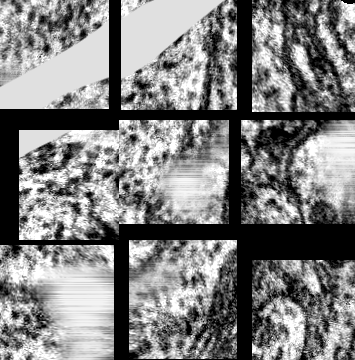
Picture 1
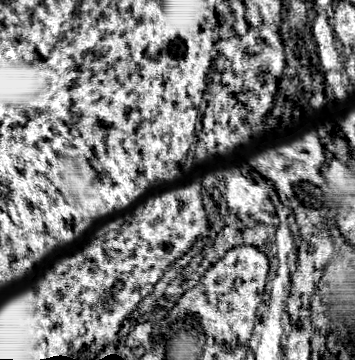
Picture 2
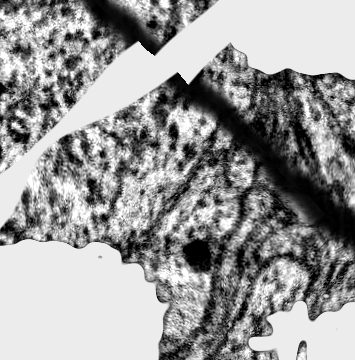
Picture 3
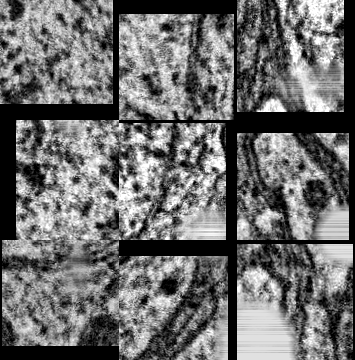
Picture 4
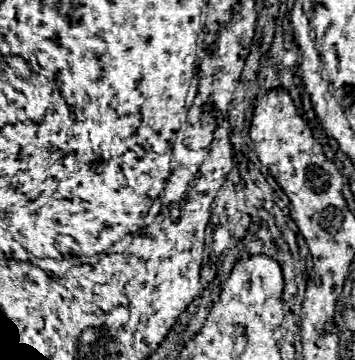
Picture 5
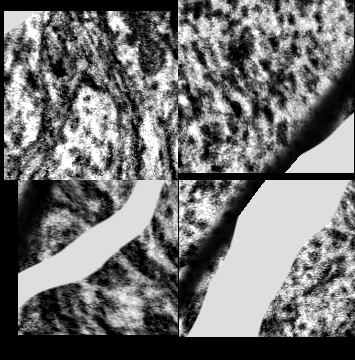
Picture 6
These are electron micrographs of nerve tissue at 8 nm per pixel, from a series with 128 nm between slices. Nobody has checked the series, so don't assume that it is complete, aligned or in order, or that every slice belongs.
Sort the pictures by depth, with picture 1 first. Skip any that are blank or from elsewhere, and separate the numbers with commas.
1, 2, 3, 4, 5, 6

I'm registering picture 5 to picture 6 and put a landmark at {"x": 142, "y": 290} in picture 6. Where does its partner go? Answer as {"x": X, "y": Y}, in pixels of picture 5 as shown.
{"x": 297, "y": 133}

